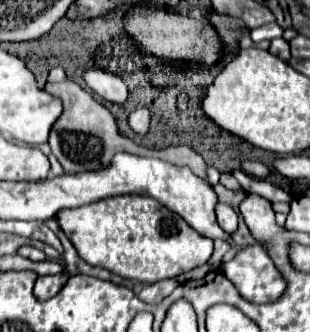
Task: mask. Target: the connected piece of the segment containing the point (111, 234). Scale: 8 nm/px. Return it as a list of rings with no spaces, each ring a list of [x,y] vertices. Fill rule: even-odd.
[[[111,196],[55,214],[77,254],[91,266],[107,268],[129,280],[153,284],[205,264],[213,242],[197,234],[183,218],[163,208],[151,196]]]

